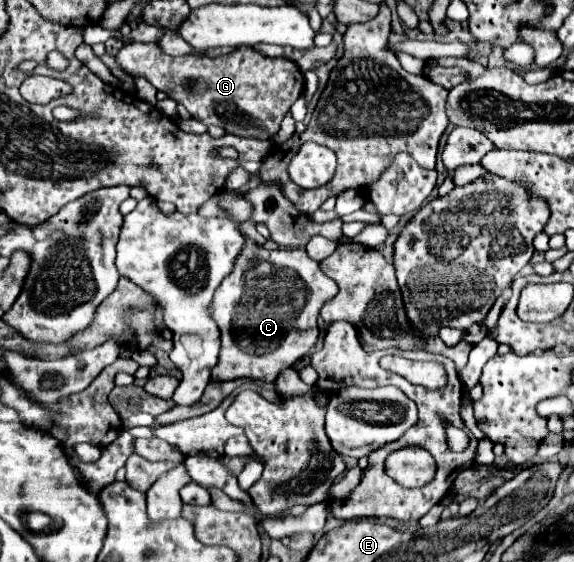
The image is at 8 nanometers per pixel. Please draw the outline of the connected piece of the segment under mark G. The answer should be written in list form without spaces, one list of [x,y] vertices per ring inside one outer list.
[[[158,42],[126,44],[116,60],[130,74],[148,78],[158,90],[166,92],[176,102],[184,104],[192,118],[204,124],[224,128],[228,134],[270,140],[284,114],[304,90],[302,70],[288,58],[266,58],[246,46],[228,56],[196,58],[196,56],[170,56]]]

